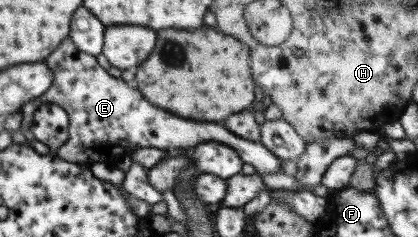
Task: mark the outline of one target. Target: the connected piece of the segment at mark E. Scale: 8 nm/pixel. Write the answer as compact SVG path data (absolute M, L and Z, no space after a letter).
M68 38L66 42L62 42L62 46L58 46L58 50L54 50L46 58L46 64L54 74L54 81L42 96L33 98L22 108L23 120L19 129L27 138L27 145L40 155L50 155L52 151L46 144L37 140L30 127L36 109L41 104L52 102L68 113L68 138L64 145L54 152L56 157L64 161L83 166L101 162L116 164L120 158L132 156L136 149L153 147L164 151L183 151L190 146L216 138L218 142L232 146L232 150L244 158L246 164L254 166L261 175L283 172L282 159L265 148L261 142L246 141L230 134L222 122L218 122L218 126L210 122L192 122L176 118L174 114L156 108L144 98L140 89L110 76L98 65L96 57L76 50L74 42Z

